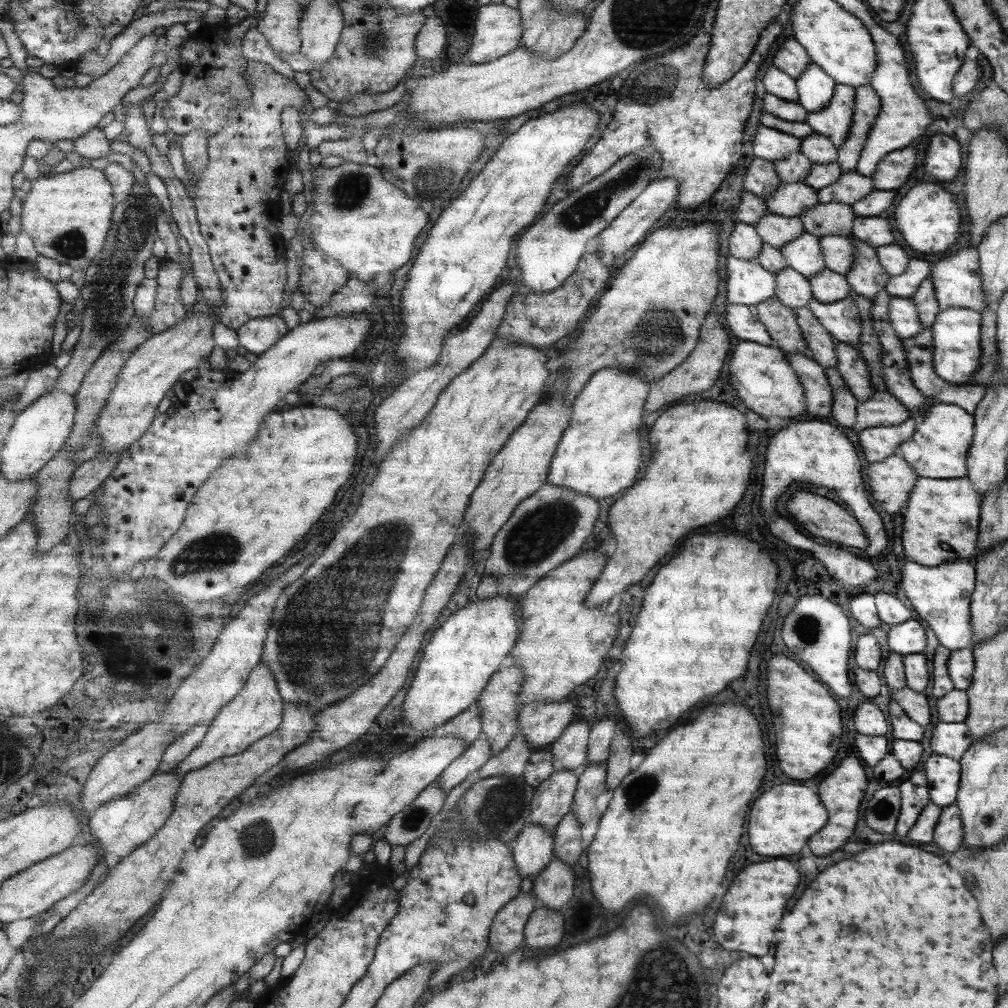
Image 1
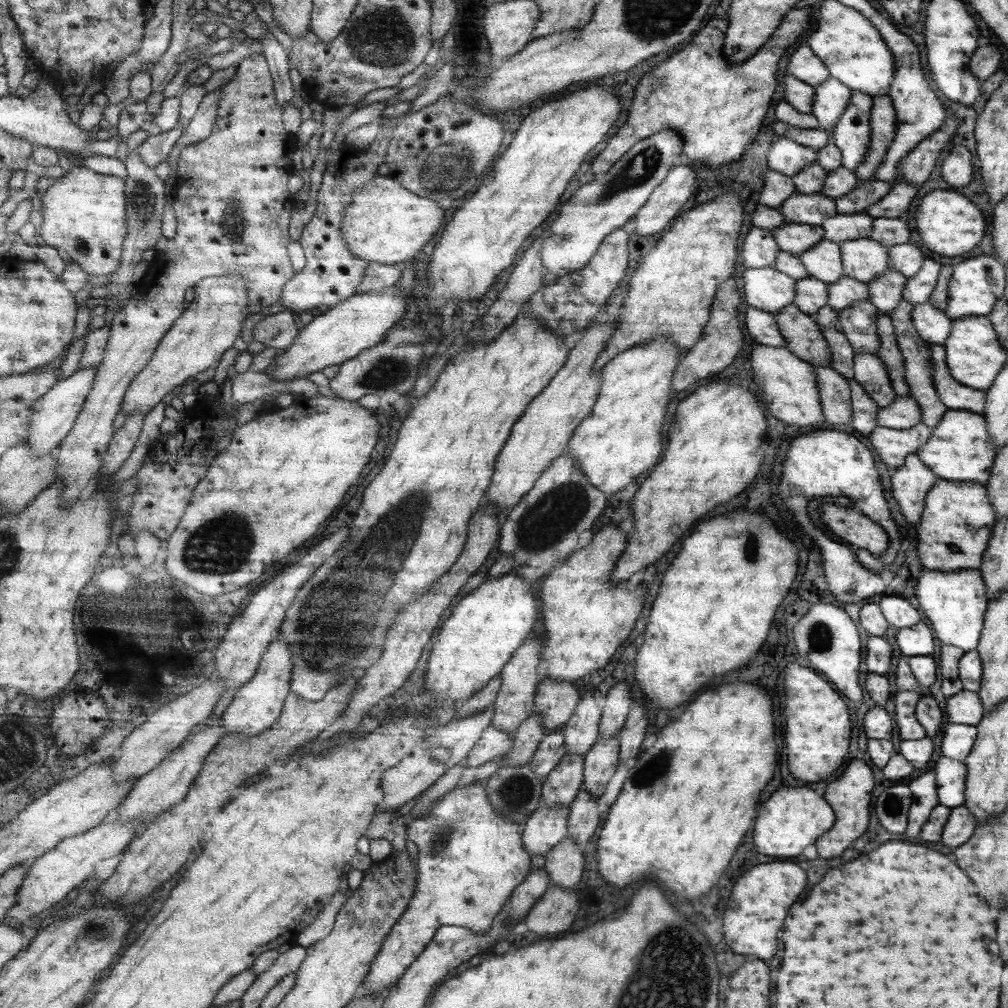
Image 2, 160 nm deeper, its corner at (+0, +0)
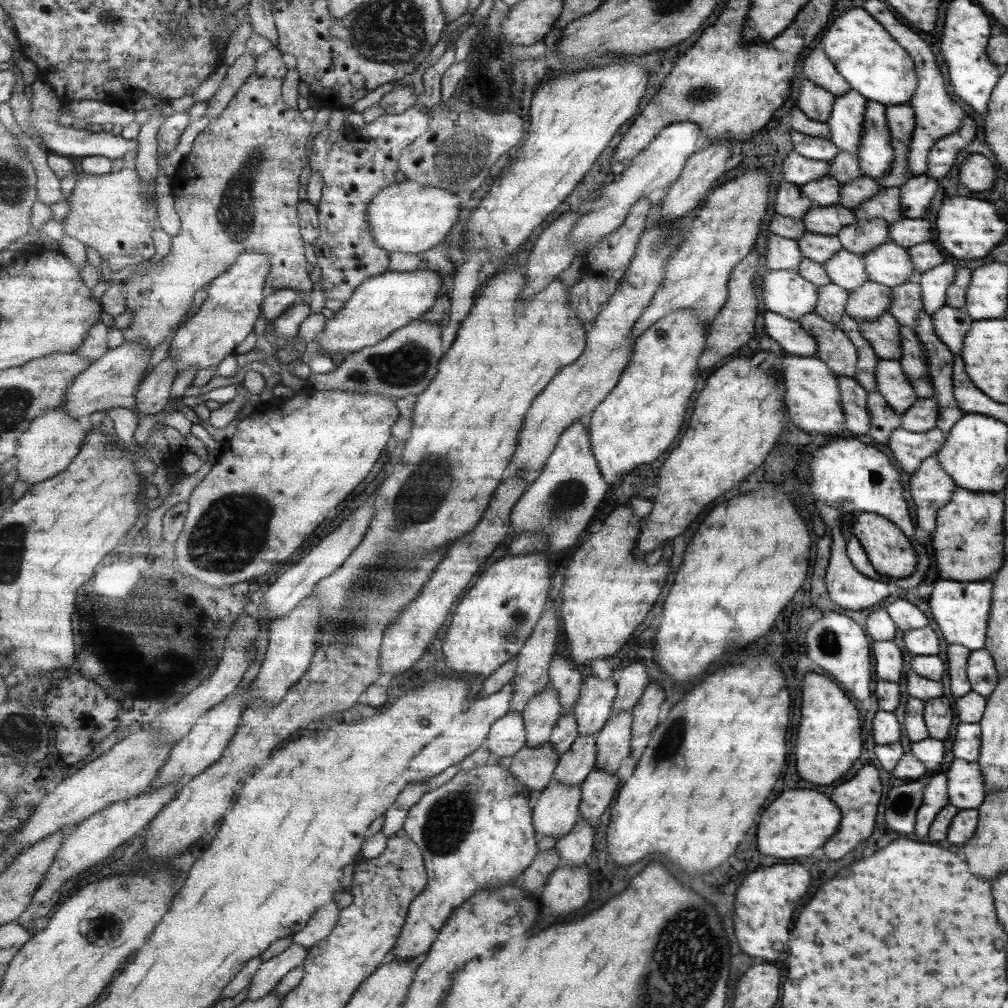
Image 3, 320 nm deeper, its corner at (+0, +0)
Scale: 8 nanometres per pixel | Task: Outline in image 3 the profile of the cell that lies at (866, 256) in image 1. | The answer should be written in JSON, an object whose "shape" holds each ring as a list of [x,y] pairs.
{"shape":[[[910,279],[899,286],[893,286],[892,296],[887,313],[893,315],[898,323],[913,330],[918,314],[924,310],[918,280]]]}

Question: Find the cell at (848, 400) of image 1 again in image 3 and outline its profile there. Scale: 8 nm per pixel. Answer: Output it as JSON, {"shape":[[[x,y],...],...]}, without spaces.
{"shape":[[[877,390],[867,393],[866,407],[870,420],[866,440],[887,444],[891,432],[900,427],[900,415],[889,408],[884,396],[881,396]]]}

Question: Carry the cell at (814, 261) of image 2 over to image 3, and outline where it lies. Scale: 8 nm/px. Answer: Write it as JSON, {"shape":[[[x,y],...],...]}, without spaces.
{"shape":[[[841,250],[830,258],[824,266],[830,282],[844,287],[848,292],[868,281],[868,271],[865,270],[864,259],[861,256]]]}

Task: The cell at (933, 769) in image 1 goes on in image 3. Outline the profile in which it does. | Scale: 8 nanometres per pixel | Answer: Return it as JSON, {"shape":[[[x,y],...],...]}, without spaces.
{"shape":[[[955,759],[942,770],[948,777],[948,804],[960,810],[976,809],[984,800],[984,776],[976,762]]]}

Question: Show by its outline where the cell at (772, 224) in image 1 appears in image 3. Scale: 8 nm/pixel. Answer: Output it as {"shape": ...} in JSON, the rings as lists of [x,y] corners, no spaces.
{"shape":[[[806,232],[796,241],[801,255],[819,264],[825,264],[830,258],[837,255],[837,252],[842,250],[837,235]]]}

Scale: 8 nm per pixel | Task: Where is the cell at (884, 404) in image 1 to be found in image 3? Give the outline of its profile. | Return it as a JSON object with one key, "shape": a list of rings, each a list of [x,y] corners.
{"shape":[[[935,397],[918,399],[914,406],[900,415],[900,427],[909,432],[927,432],[936,427],[938,402]]]}

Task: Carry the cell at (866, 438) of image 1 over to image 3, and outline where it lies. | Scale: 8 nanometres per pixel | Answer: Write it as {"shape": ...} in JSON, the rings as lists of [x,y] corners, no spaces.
{"shape":[[[899,427],[891,432],[885,445],[892,452],[893,460],[901,466],[901,470],[911,476],[923,459],[934,457],[945,443],[946,433],[937,427],[927,432],[909,432]]]}

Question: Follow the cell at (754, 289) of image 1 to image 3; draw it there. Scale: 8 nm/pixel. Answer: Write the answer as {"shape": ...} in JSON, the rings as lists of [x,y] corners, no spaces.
{"shape":[[[770,270],[761,277],[759,296],[765,310],[795,321],[814,312],[819,295],[816,286],[794,270]]]}

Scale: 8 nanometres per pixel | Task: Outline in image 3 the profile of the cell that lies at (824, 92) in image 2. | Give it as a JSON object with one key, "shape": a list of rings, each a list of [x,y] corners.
{"shape":[[[856,90],[834,96],[832,114],[826,121],[830,141],[841,152],[856,152],[861,144],[865,106],[868,100]]]}

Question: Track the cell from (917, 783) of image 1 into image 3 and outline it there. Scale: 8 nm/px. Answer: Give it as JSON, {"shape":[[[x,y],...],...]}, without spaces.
{"shape":[[[934,772],[924,786],[921,810],[917,810],[917,836],[925,836],[936,814],[948,804],[948,777],[945,772]]]}

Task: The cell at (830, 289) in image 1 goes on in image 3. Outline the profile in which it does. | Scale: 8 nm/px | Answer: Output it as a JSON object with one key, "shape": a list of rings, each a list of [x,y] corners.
{"shape":[[[868,280],[848,293],[846,314],[860,324],[877,320],[888,312],[892,297],[892,288]]]}

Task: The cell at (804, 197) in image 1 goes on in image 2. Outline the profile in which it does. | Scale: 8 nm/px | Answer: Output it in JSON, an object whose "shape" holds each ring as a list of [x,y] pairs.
{"shape":[[[794,192],[779,208],[786,222],[809,226],[822,226],[824,220],[838,212],[835,202],[821,193],[801,194]]]}

